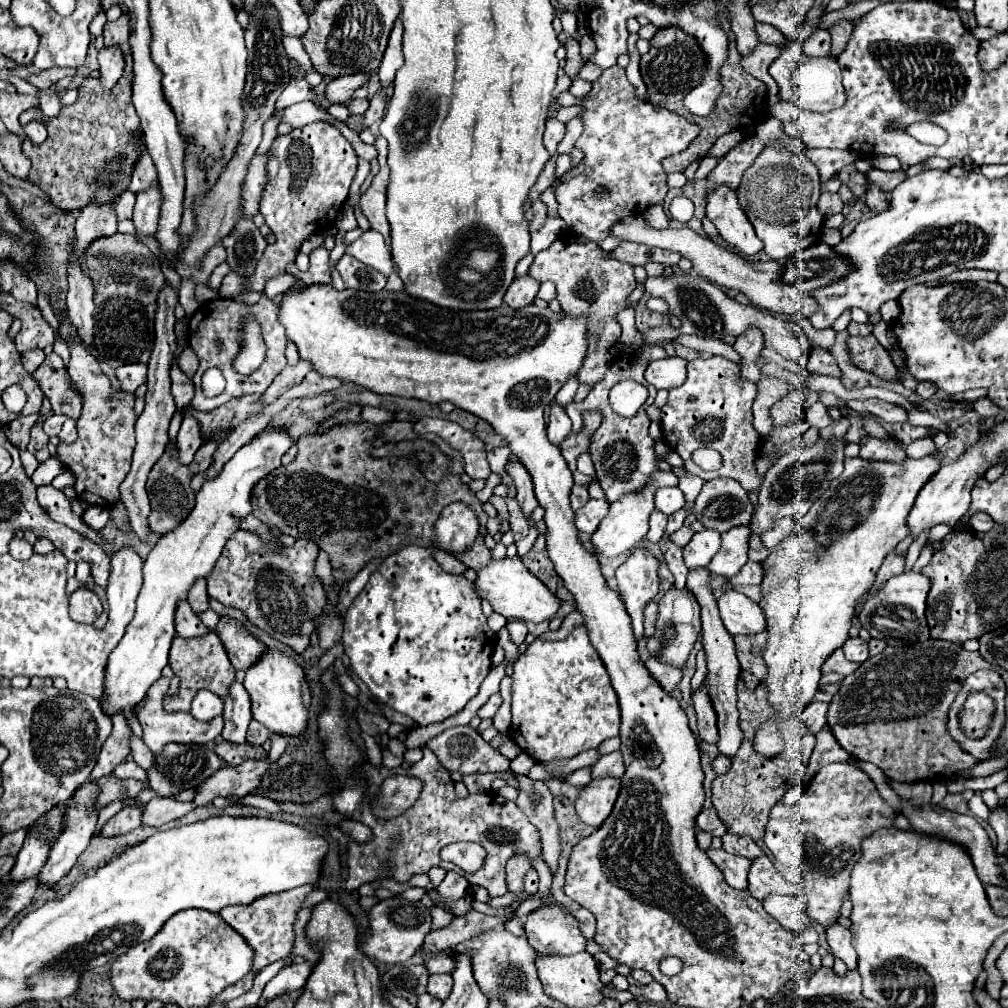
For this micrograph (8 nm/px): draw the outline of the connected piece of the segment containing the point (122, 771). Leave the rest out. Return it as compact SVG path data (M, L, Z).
M124 761L120 763L114 771L112 771L114 777L134 777L142 783L146 783L146 771L142 767L138 767L134 761Z

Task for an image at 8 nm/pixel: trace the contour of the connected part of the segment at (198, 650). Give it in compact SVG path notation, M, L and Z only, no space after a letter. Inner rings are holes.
M214 631L204 637L192 637L192 639L178 639L176 637L172 641L168 665L172 667L174 675L180 677L180 689L178 689L176 697L164 699L166 711L190 711L190 703L200 689L208 689L216 695L222 695L222 699L226 699L230 685L234 683L234 673L236 673L236 669L232 667L228 655L226 655L226 649L222 645L220 637Z

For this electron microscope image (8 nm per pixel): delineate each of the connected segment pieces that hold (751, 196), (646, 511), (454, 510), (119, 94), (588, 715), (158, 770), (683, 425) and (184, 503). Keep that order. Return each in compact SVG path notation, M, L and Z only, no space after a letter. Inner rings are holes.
M766 147L748 171L744 171L736 197L758 239L764 243L764 253L774 261L794 255L802 247L816 245L822 237L824 215L818 211L820 175L816 165L806 157Z
M654 471L652 479L648 479L648 487L622 495L618 503L610 503L610 513L604 517L598 531L592 535L596 553L602 553L604 557L618 557L620 553L636 547L648 533L648 517L654 511L654 491L658 491L660 487L674 487L674 485L678 485L678 477L674 475L674 471Z
M464 503L448 505L436 521L436 541L448 553L466 551L478 535L476 515Z
M124 13L116 25L106 23L104 45L120 45L126 57L126 71L114 89L96 89L96 79L84 79L76 103L62 107L60 115L46 121L48 139L42 145L24 141L22 151L32 161L28 181L38 185L48 199L62 211L78 211L88 203L108 203L128 189L128 179L140 151L134 135L140 133L140 121L132 105L132 53L128 45L130 27Z
M578 625L562 641L536 639L526 653L514 663L512 673L512 725L508 729L510 739L538 763L554 759L568 759L582 751L596 749L604 739L616 737L620 729L620 705L616 691L610 683L606 667L592 647L586 627Z
M168 743L160 755L156 755L154 767L148 769L148 783L160 797L174 797L184 789L198 787L208 779L212 773L216 773L222 767L220 757L214 753L210 745L180 745L180 743Z
M726 357L696 359L688 363L688 379L670 391L668 403L662 407L662 433L670 449L674 449L686 463L686 471L712 481L716 477L736 479L748 493L760 491L762 477L756 473L754 461L760 457L762 437L752 427L752 403L756 397L756 383L744 383L740 369ZM700 447L714 449L722 455L724 465L718 471L704 471L692 461L692 453Z
M176 443L164 453L164 457L160 461L156 461L152 465L146 489L148 489L148 497L150 497L150 505L152 505L152 511L148 515L150 517L148 525L158 535L164 535L164 533L172 531L174 527L178 527L180 521L184 521L188 517L188 513L192 511L192 507L194 507L194 491L190 489L190 473L188 473L188 467L178 463ZM170 451L176 451L176 455L170 457Z

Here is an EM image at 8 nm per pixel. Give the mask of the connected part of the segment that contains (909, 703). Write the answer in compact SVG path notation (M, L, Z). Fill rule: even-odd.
M928 639L910 647L886 647L882 653L870 657L856 673L842 681L842 689L834 695L828 709L828 727L842 749L860 761L870 761L894 781L926 781L930 777L950 779L952 771L974 767L978 759L964 753L958 743L948 735L948 709L958 695L962 681L978 669L990 665L978 655L966 651L962 645L948 641Z

